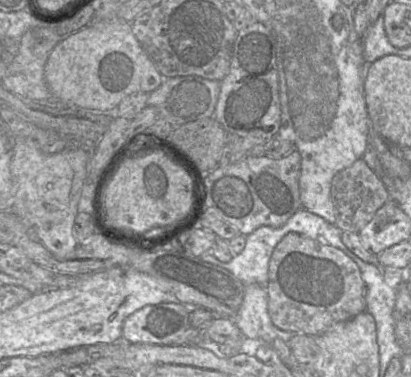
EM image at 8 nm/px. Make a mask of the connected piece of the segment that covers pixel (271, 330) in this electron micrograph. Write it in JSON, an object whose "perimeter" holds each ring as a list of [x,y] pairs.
{"perimeter":[[[257,283],[245,286],[243,303],[233,322],[245,337],[258,339],[266,344],[279,338],[287,343],[296,334],[275,326],[268,312],[266,287]]]}

